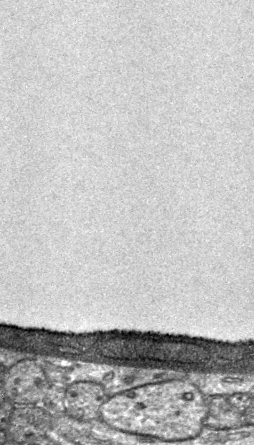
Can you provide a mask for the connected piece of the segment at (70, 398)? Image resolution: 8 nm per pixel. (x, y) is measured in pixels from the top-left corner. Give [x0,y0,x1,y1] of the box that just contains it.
[65,382,107,421]

